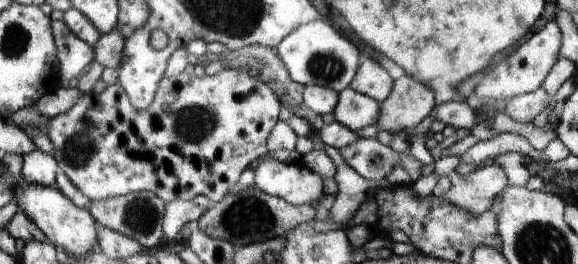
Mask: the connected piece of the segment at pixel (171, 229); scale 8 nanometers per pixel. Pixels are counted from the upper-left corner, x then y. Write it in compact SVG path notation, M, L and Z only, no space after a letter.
M179 198L164 205L162 228L165 241L175 241L175 236L188 222L197 221L207 210L196 206L192 200L185 201Z

